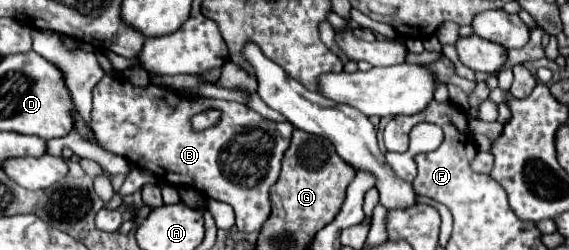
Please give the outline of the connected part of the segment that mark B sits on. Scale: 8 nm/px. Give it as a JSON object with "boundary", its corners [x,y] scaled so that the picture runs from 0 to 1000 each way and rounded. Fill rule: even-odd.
{"boundary":[[[183,300],[179,324],[162,364],[162,524],[172,556],[172,580],[179,580],[186,604],[197,604],[204,620],[221,628],[236,660],[267,684],[281,724],[295,724],[299,740],[334,740],[351,772],[362,772],[362,788],[394,804],[408,820],[415,852],[415,908],[429,932],[457,924],[467,876],[475,868],[475,804],[471,804],[471,748],[478,748],[489,724],[492,700],[492,636],[499,604],[506,596],[510,548],[513,548],[513,500],[503,492],[482,492],[464,468],[457,468],[450,444],[436,436],[425,412],[411,404],[387,404],[387,396],[327,396],[316,372],[306,372],[299,356],[260,340],[260,348],[236,348],[218,308],[193,308]],[[355,428],[383,428],[390,444],[390,468],[383,500],[344,524],[337,516],[337,468],[355,444]]]}

